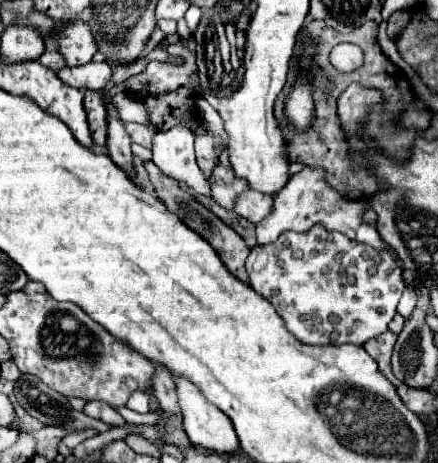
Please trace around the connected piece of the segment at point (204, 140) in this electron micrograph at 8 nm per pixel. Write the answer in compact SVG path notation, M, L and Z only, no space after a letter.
M208 132L198 134L198 138L196 138L196 160L198 160L200 170L206 174L206 178L210 178L214 172L212 168L216 168L220 164L216 140L212 134L208 134Z

